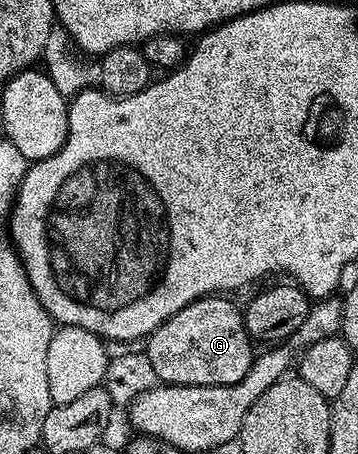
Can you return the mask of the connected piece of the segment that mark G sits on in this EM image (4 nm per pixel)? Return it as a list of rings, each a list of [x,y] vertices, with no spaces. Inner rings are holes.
[[[214,294],[191,302],[148,336],[143,351],[160,383],[227,386],[239,382],[251,370],[255,344],[245,329],[242,309],[229,300]]]

